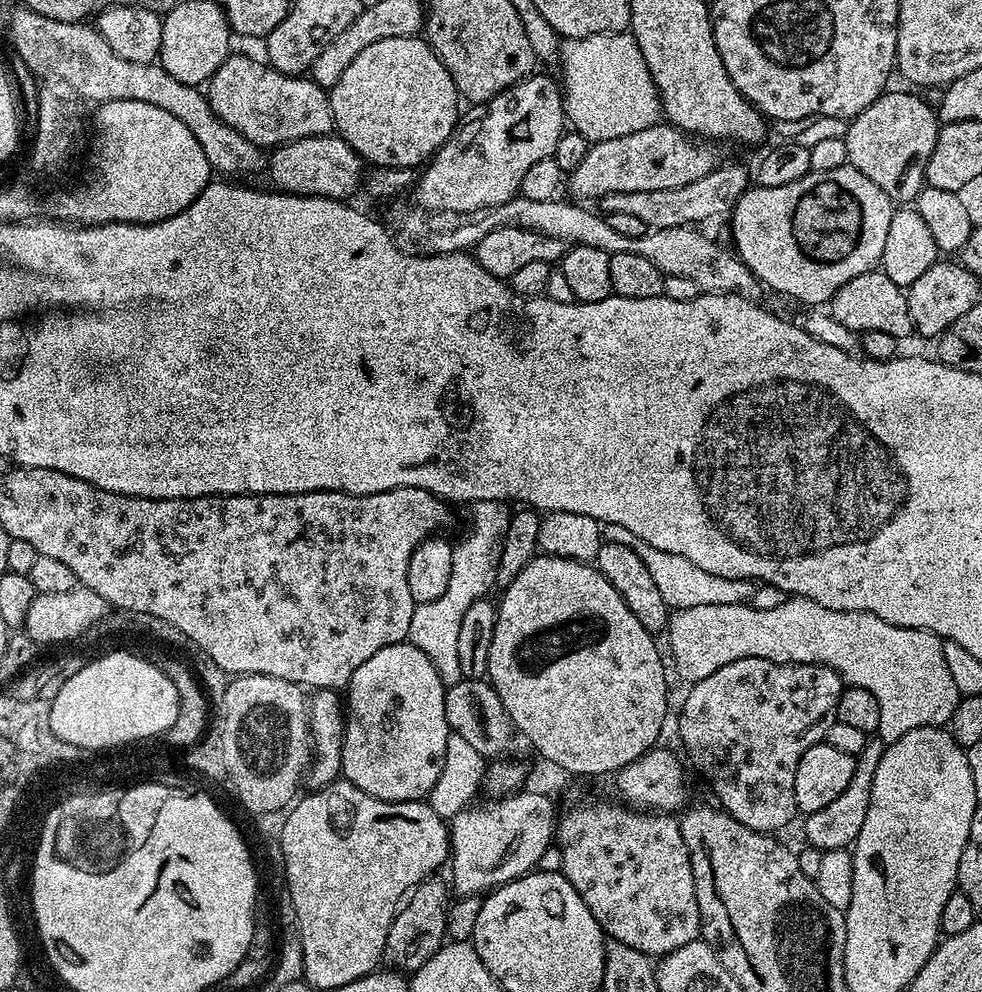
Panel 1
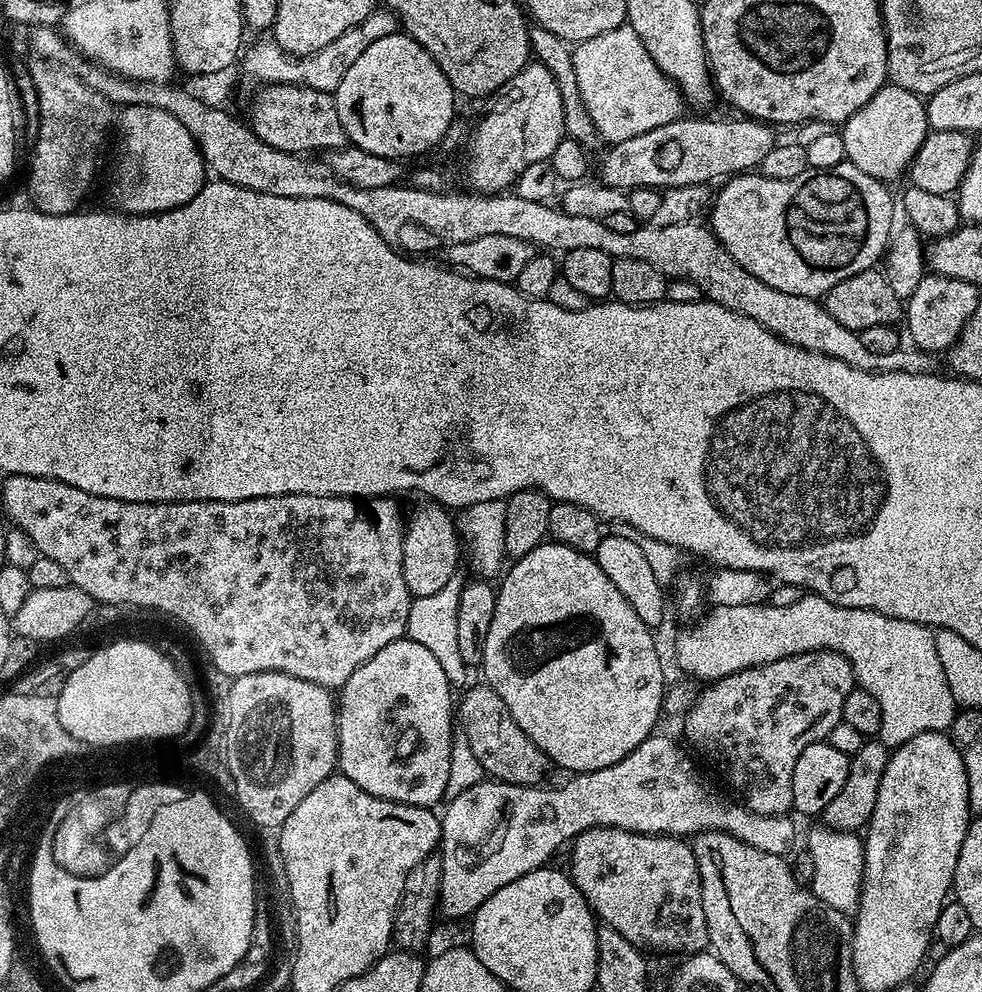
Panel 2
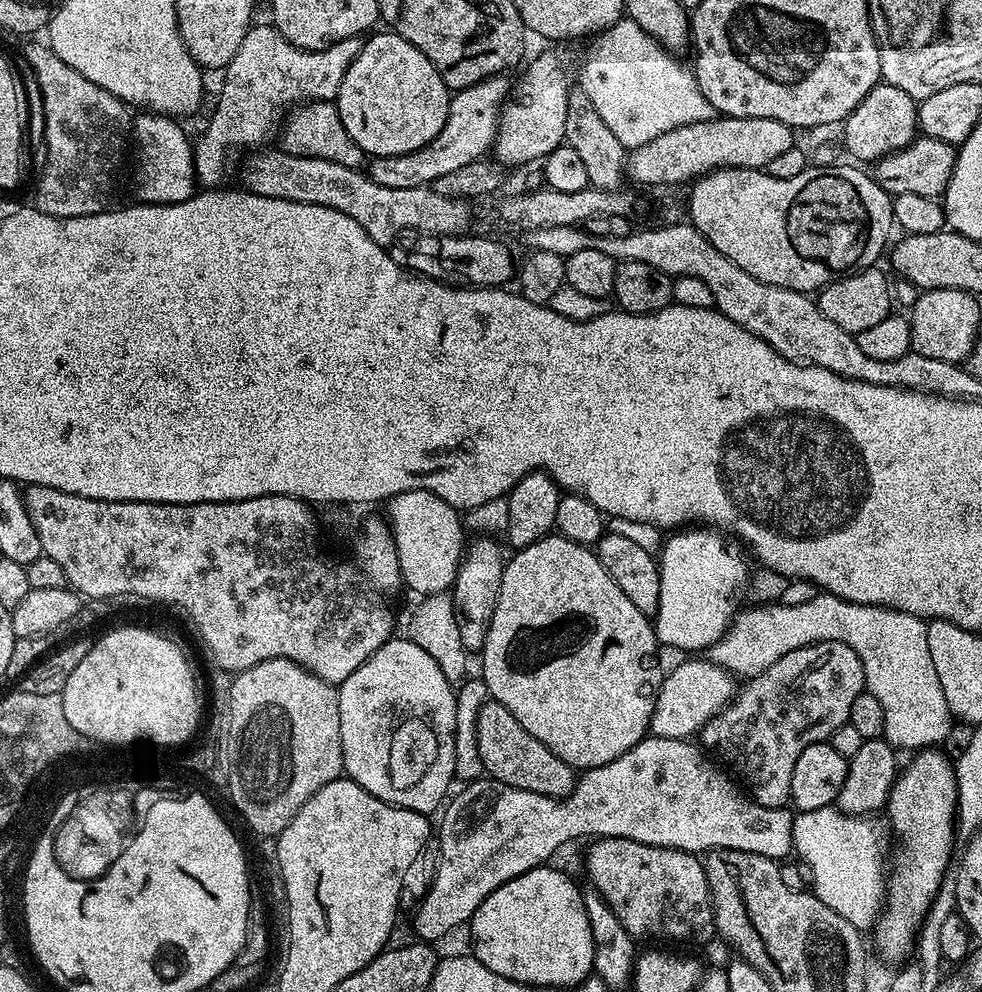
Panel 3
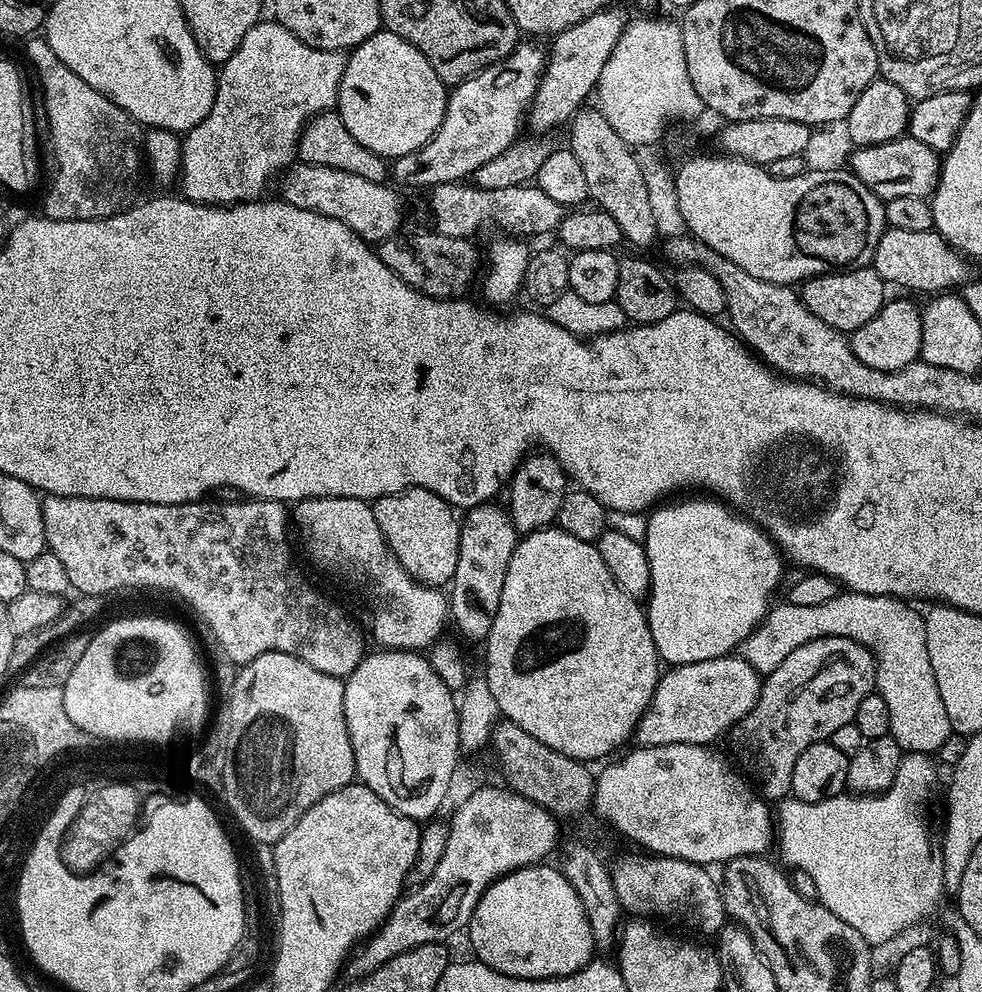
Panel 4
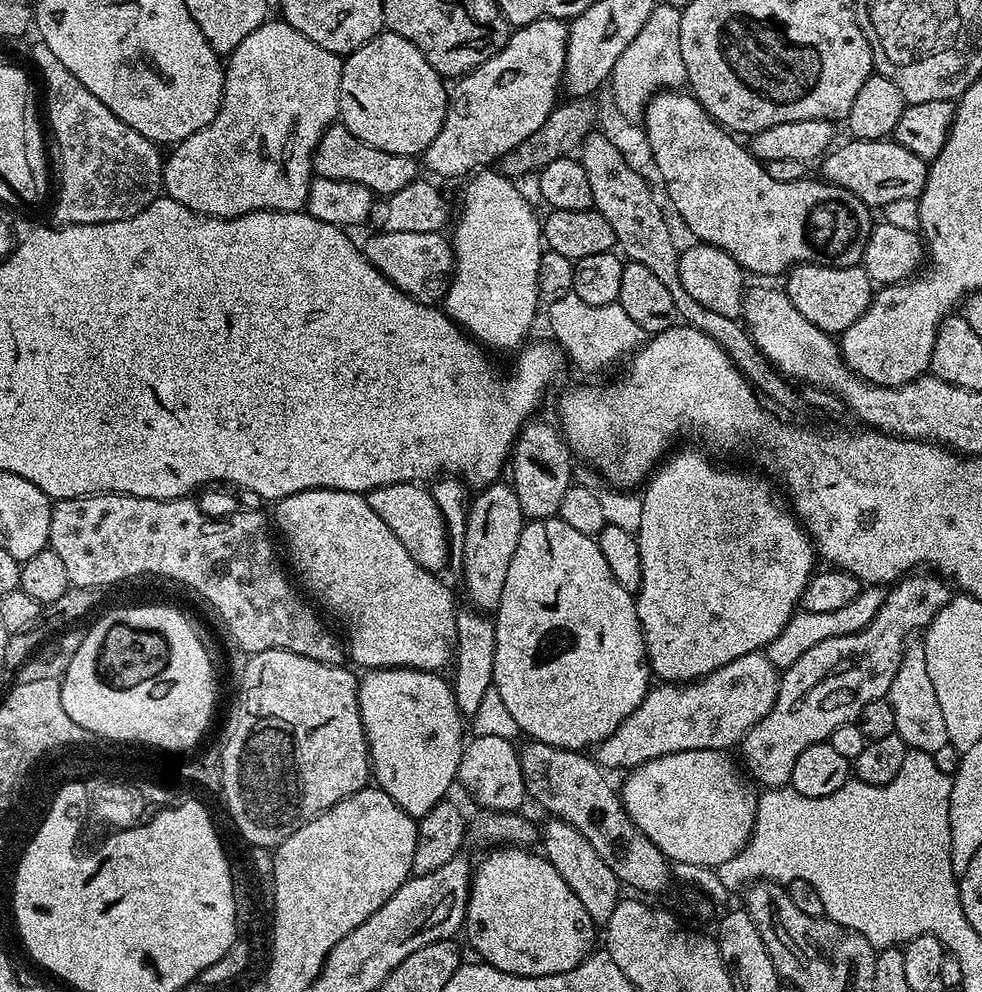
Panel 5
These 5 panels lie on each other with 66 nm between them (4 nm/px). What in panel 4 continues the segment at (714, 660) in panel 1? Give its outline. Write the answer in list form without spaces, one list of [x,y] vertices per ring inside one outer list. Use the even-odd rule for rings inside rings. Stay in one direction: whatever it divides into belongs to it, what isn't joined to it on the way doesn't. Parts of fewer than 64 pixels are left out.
[[[847,590],[837,591],[830,602],[821,602],[818,606],[794,606],[787,602],[777,603],[769,609],[764,621],[745,638],[742,655],[754,670],[761,674],[772,672],[798,646],[806,646],[806,642],[814,642],[827,636],[841,636],[864,644],[876,658],[876,692],[890,706],[890,735],[903,748],[905,753],[927,752],[939,753],[942,742],[954,735],[950,714],[946,714],[946,706],[942,706],[942,694],[938,694],[938,682],[934,682],[934,670],[930,666],[930,654],[926,654],[926,626],[923,615],[915,612],[911,603],[899,596],[871,596],[861,592]]]

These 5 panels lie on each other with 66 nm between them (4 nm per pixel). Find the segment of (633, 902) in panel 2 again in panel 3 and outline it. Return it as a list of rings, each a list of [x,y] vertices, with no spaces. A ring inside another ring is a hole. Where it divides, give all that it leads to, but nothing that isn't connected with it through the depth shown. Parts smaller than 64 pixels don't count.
[[[596,838],[591,841],[592,844],[588,848],[588,857],[585,858],[584,864],[588,867],[588,880],[591,887],[597,892],[601,898],[610,906],[610,910],[614,910],[614,914],[618,914],[618,922],[622,922],[622,926],[637,941],[643,940],[669,940],[672,944],[708,944],[717,935],[716,917],[712,911],[712,891],[708,885],[706,878],[706,870],[704,869],[704,861],[699,855],[683,852],[677,848],[663,848],[662,846],[650,846],[642,842],[634,842],[626,838]]]

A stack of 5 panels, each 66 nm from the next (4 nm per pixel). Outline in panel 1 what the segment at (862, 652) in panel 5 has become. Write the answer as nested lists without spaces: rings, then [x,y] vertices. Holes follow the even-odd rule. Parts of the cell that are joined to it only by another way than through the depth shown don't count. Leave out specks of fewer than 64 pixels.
[[[738,658],[734,662],[730,662],[726,666],[714,670],[714,674],[710,674],[710,678],[702,678],[697,684],[691,685],[691,687],[687,689],[689,692],[688,697],[684,700],[684,709],[680,712],[680,740],[684,743],[684,748],[688,751],[689,758],[696,763],[697,770],[704,772],[705,778],[712,783],[712,792],[718,799],[720,799],[720,801],[718,801],[719,807],[727,812],[728,815],[733,816],[738,822],[742,822],[742,826],[746,826],[755,832],[776,834],[779,833],[779,828],[784,828],[792,819],[797,819],[798,813],[796,810],[796,799],[794,798],[794,777],[798,774],[798,762],[802,762],[802,754],[806,754],[806,750],[810,750],[810,746],[821,743],[821,741],[827,737],[830,726],[836,723],[836,703],[841,694],[843,694],[845,687],[846,685],[844,681],[840,679],[840,675],[832,668],[826,667],[824,664],[779,664],[778,662],[770,662],[766,658]]]

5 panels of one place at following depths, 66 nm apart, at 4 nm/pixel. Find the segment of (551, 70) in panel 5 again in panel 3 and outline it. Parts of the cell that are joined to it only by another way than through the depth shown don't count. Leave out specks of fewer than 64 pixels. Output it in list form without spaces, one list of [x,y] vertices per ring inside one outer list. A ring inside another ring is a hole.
[[[504,74],[491,76],[474,86],[459,89],[449,99],[446,126],[442,126],[442,130],[438,130],[438,134],[430,143],[410,154],[371,157],[366,164],[368,177],[380,186],[388,186],[391,189],[426,188],[432,184],[434,179],[441,177],[442,174],[453,173],[454,170],[459,170],[462,166],[470,166],[470,162],[485,159],[493,151],[496,134],[500,131],[500,114],[510,96],[510,80],[508,84],[508,78]]]

